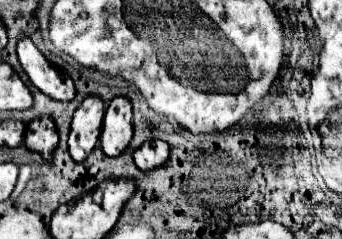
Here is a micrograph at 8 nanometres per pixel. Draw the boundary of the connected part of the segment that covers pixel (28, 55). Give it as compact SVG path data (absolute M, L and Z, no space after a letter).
M22 38L18 42L18 58L20 58L20 64L26 70L30 82L40 92L44 92L46 96L50 96L52 100L58 100L58 102L74 100L76 88L74 88L72 78L68 78L64 70L60 70L58 66L48 62L38 52L38 48L32 44L30 38Z

